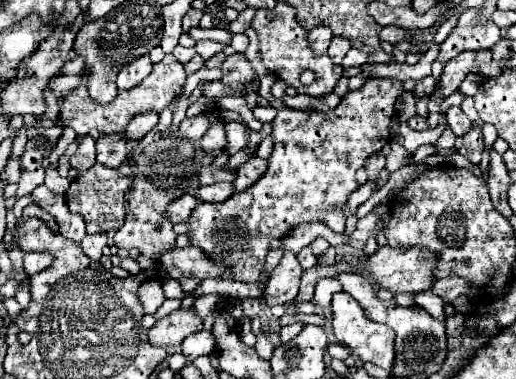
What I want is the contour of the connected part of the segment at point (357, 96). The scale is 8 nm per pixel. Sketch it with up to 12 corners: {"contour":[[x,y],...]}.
{"contour":[[403,86],[277,112],[259,182],[201,202],[191,246],[257,282],[271,240],[345,232],[355,172],[389,142]]}

